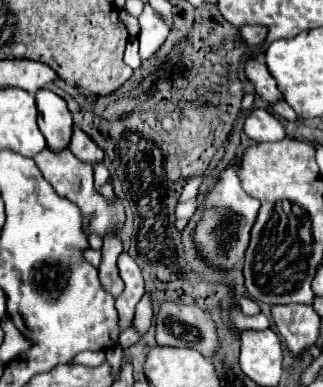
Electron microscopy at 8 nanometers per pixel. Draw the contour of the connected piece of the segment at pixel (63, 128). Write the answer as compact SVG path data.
M42 88L34 94L38 104L38 126L46 138L48 148L58 152L70 144L72 136L72 114L66 102L48 88Z

